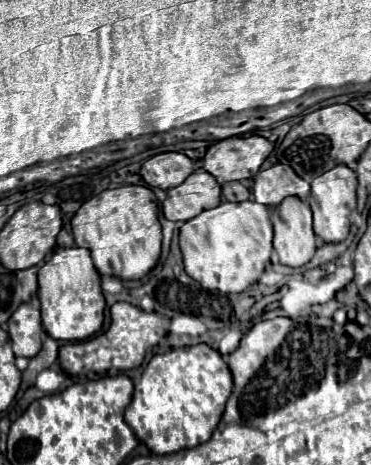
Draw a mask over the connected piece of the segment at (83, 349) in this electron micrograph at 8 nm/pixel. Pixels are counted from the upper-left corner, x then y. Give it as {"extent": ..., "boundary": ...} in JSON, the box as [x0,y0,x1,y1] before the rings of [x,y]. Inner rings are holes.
{"extent":[60,303,170,375],"boundary":[[[114,303],[112,305],[112,325],[108,331],[80,343],[66,343],[60,347],[60,365],[70,375],[82,375],[88,371],[128,371],[142,365],[146,353],[160,343],[160,337],[166,337],[170,331],[170,319],[160,317],[156,313],[146,313],[130,303]]]}

